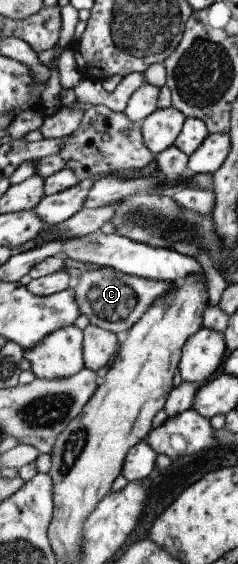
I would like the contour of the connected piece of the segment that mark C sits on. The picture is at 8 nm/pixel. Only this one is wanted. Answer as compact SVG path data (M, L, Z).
M100 267L72 280L71 289L74 291L80 314L86 315L89 324L115 334L117 331L131 328L158 297L172 289L172 285L168 282L143 279L111 268Z

